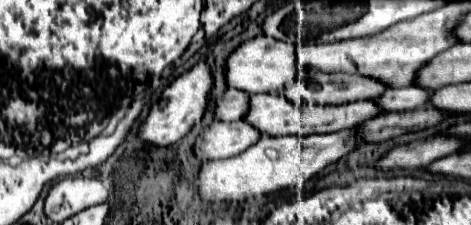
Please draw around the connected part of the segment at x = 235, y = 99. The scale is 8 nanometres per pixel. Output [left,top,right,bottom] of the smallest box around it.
[218,88,250,120]

